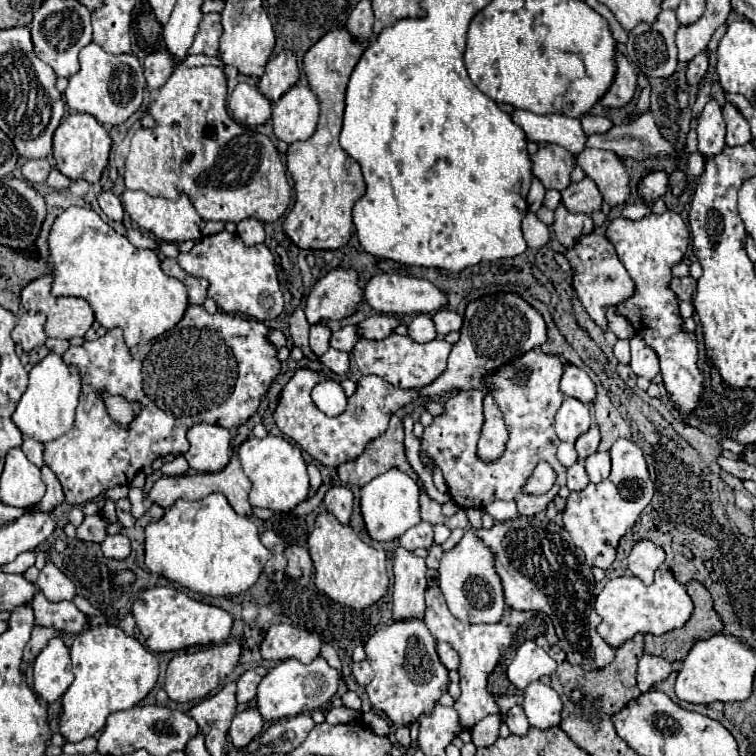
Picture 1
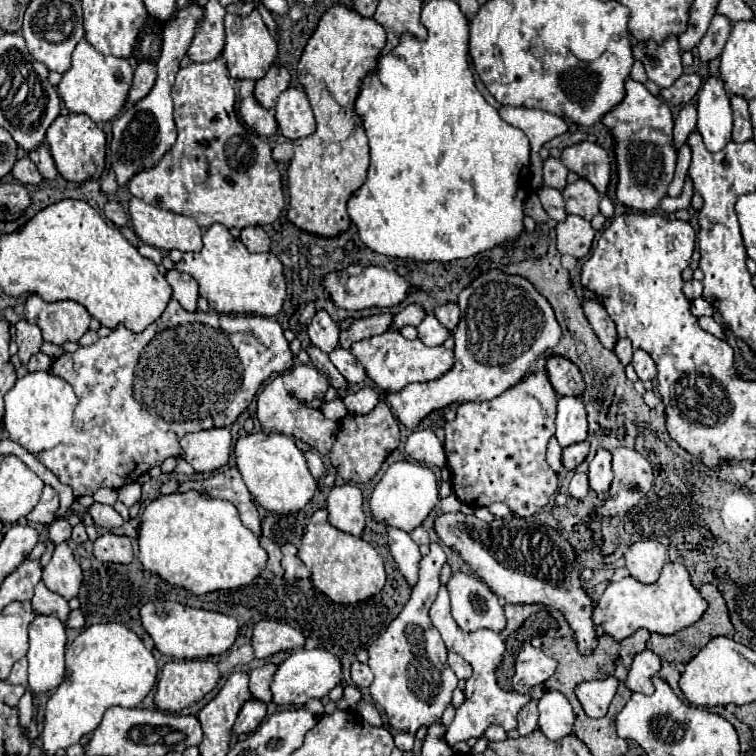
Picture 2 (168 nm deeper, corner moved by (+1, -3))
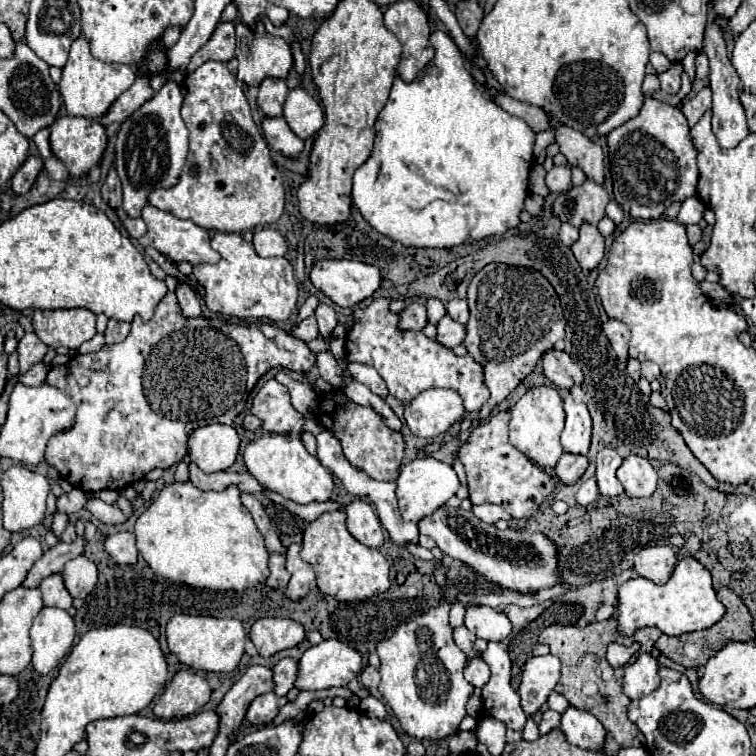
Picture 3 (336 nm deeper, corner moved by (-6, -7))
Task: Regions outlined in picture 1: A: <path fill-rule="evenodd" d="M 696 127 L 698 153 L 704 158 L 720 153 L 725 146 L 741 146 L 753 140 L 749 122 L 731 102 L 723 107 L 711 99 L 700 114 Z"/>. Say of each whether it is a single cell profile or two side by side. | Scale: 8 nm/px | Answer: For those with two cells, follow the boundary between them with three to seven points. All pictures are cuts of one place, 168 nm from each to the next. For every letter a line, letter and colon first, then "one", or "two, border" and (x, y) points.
A: two, border (722, 108), (722, 117), (725, 124), (724, 142), (726, 145)

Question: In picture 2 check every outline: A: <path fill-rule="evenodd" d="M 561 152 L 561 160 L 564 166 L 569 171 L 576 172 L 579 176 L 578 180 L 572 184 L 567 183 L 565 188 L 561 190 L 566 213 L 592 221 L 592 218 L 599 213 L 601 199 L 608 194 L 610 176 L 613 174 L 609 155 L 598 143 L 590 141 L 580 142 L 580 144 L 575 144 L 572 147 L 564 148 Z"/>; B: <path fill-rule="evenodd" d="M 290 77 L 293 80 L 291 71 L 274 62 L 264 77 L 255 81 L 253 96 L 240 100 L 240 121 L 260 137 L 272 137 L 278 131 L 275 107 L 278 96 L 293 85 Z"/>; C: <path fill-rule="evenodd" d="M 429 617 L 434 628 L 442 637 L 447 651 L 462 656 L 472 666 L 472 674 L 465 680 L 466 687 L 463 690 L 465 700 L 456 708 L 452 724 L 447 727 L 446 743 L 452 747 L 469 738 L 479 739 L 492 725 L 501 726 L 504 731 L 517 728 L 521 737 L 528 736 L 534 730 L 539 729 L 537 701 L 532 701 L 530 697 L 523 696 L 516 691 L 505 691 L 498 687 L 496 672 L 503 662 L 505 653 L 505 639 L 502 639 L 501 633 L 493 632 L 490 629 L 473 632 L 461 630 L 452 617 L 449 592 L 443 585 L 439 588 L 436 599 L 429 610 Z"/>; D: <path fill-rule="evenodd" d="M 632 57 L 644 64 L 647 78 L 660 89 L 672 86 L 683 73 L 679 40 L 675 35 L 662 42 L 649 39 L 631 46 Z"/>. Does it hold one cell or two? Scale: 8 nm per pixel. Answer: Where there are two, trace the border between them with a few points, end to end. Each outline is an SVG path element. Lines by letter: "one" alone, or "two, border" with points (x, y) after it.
A: two, border (579, 178), (585, 179), (602, 197)
B: two, border (253, 94), (266, 108), (274, 109)
C: two, border (531, 701), (528, 701), (517, 712), (517, 727)
D: one

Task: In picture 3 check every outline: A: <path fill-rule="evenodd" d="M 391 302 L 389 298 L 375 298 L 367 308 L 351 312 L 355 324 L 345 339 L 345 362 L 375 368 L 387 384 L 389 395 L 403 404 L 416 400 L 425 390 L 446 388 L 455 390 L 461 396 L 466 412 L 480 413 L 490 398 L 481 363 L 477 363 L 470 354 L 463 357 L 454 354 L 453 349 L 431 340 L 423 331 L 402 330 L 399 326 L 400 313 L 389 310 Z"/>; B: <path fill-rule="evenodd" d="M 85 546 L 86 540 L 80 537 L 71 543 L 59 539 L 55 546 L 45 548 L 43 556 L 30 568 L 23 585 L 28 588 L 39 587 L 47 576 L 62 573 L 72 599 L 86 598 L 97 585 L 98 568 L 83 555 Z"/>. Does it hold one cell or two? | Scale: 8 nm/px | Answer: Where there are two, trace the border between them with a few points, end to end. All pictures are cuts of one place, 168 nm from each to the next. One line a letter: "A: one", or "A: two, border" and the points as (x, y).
A: one
B: two, border (82, 555), (79, 554), (72, 557), (64, 565), (62, 572)

